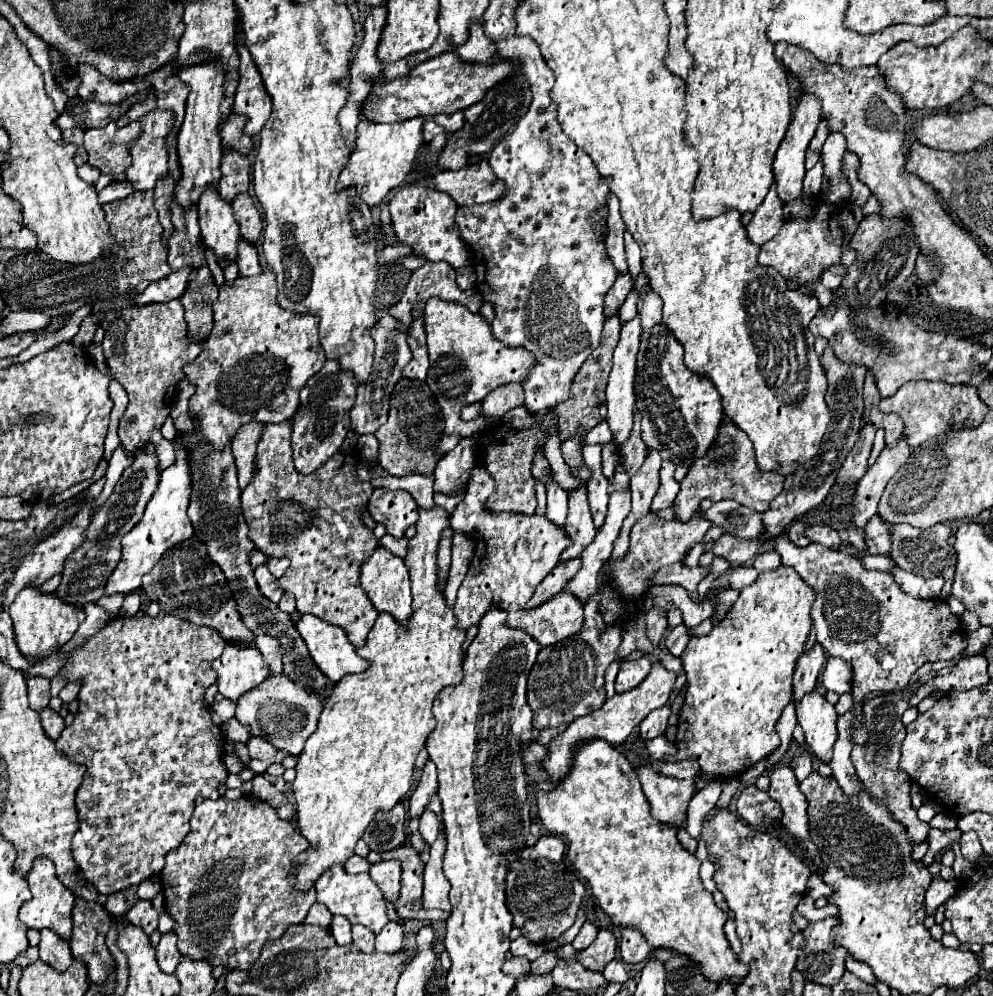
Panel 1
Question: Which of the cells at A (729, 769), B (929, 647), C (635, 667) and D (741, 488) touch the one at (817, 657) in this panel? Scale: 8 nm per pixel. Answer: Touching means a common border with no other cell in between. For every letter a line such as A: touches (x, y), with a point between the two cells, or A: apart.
A: touches (794, 671)
B: touches (822, 649)
C: apart
D: apart

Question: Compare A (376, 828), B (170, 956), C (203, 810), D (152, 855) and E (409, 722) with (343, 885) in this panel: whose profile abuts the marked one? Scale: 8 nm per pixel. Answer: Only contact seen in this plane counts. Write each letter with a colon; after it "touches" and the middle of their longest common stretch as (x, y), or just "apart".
A: apart
B: apart
C: touches (315, 894)
D: apart
E: touches (324, 872)

